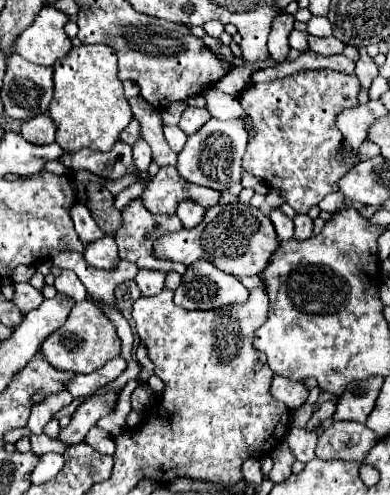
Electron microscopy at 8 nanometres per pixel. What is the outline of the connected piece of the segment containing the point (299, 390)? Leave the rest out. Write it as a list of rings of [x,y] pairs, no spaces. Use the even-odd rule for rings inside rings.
[[[275,375],[273,383],[271,383],[271,395],[277,401],[285,403],[289,409],[297,409],[307,401],[309,389],[301,381],[291,381],[281,375]]]

